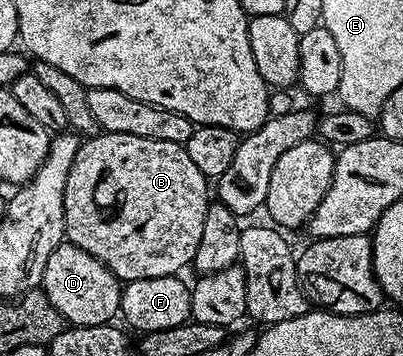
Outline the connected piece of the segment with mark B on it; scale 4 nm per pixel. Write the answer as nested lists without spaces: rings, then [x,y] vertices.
[[[99,132],[87,137],[79,145],[76,160],[72,160],[72,168],[68,172],[68,184],[64,184],[64,224],[66,225],[65,241],[71,242],[76,248],[84,248],[96,260],[104,263],[111,272],[123,283],[132,280],[144,280],[156,276],[177,275],[178,270],[189,267],[196,256],[196,248],[200,244],[200,232],[204,229],[204,216],[212,201],[212,190],[208,187],[208,179],[196,168],[196,164],[188,156],[185,145],[181,142],[168,140],[144,140],[144,136],[128,136],[127,134],[108,134]]]

